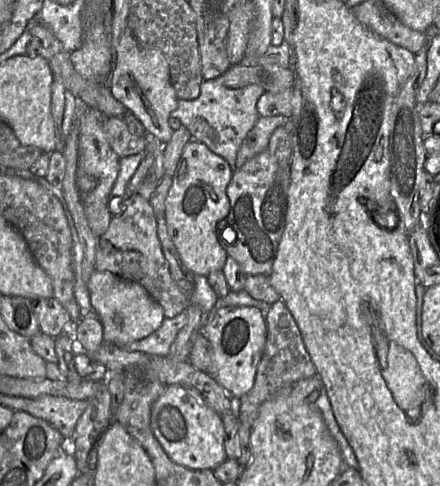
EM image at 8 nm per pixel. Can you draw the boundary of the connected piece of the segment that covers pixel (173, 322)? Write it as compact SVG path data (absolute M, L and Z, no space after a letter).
M187 311L174 318L164 318L161 327L144 339L132 342L123 349L156 356L169 356L170 348L179 331L187 324Z

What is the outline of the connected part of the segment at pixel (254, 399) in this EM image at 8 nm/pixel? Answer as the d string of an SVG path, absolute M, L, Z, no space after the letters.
M282 300L274 302L271 305L266 317L265 347L260 362L258 364L254 385L239 400L235 400L236 414L238 416L239 423L251 429L258 416L258 410L260 406L266 400L276 395L281 389L292 388L292 386L300 380L313 377L316 374L316 368L305 348L299 328L294 318L292 317Z

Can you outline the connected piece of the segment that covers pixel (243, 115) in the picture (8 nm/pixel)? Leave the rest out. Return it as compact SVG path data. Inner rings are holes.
M220 75L216 79L203 80L200 95L196 99L179 99L178 107L170 114L170 117L178 118L186 127L189 127L195 118L205 119L214 129L214 138L203 137L202 141L199 139L198 141L204 143L213 153L224 158L234 170L238 150L260 117L257 102L265 92L265 89L257 84L251 84L241 89L228 88L223 83L223 75Z

